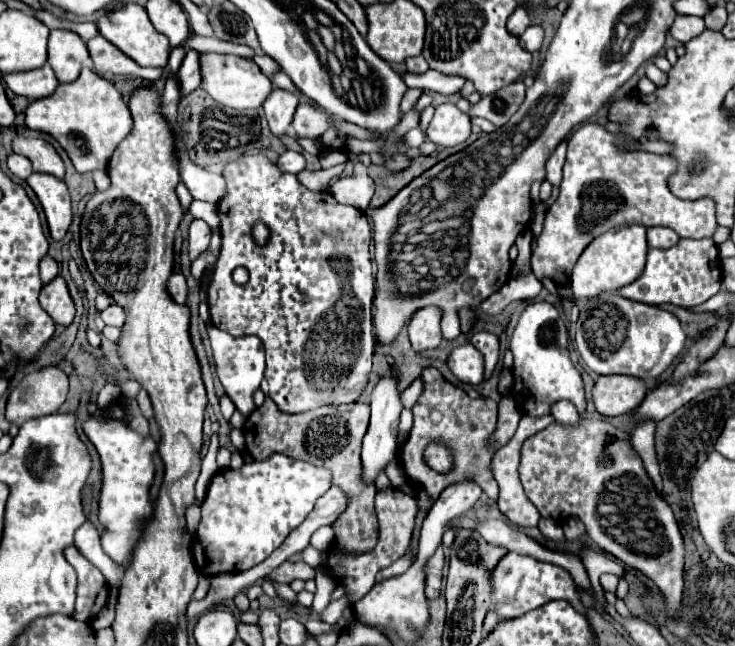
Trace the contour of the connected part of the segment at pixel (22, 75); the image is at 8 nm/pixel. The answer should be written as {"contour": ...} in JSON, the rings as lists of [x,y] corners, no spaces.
{"contour":[[[48,63],[38,69],[30,69],[30,71],[4,73],[2,79],[16,95],[28,97],[30,101],[44,99],[44,97],[52,95],[54,89],[58,87],[58,79]]]}

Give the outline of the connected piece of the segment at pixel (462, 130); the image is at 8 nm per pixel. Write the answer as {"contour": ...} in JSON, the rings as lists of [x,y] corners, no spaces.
{"contour":[[[454,103],[438,105],[426,135],[440,147],[460,145],[470,137],[470,117],[462,113]]]}

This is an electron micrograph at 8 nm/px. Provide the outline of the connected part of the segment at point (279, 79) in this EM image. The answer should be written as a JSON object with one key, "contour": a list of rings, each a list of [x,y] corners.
{"contour":[[[278,71],[278,73],[274,73],[272,77],[270,77],[270,81],[272,81],[272,85],[274,87],[280,87],[280,89],[286,89],[286,91],[290,91],[290,93],[296,93],[302,101],[306,101],[306,97],[292,85],[292,81],[290,81],[290,77],[284,73],[284,71]]]}

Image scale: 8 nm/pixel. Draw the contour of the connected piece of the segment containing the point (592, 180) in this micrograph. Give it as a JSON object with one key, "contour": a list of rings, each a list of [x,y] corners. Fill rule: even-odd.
{"contour":[[[584,123],[580,125],[568,141],[568,155],[564,163],[564,175],[560,185],[560,195],[556,203],[548,209],[544,231],[536,243],[536,249],[532,253],[532,271],[538,279],[550,277],[556,285],[566,285],[570,281],[570,273],[574,263],[578,261],[580,253],[586,249],[586,245],[606,233],[612,227],[622,225],[644,225],[644,227],[670,227],[678,233],[678,237],[688,239],[704,239],[712,237],[716,231],[716,207],[712,199],[698,199],[698,201],[684,201],[674,199],[674,195],[668,189],[668,177],[676,171],[676,161],[672,155],[654,155],[648,151],[622,151],[618,149],[618,141],[628,139],[624,135],[612,135],[604,127],[596,123]]]}

